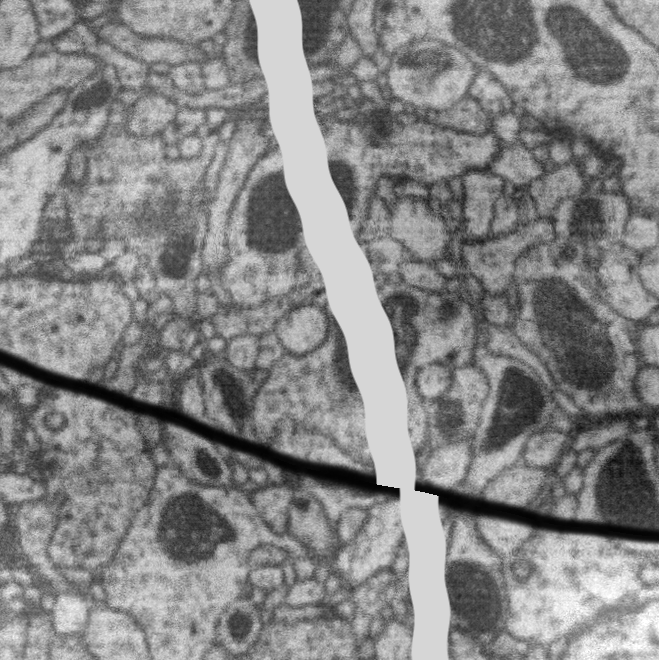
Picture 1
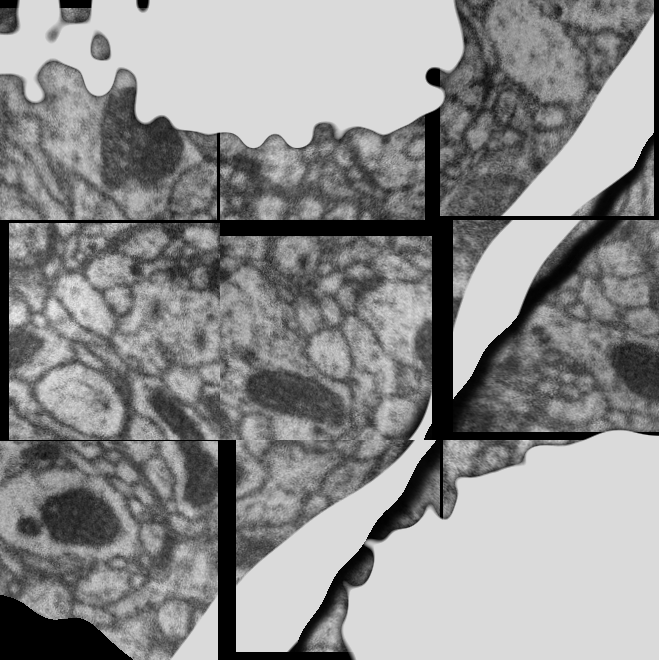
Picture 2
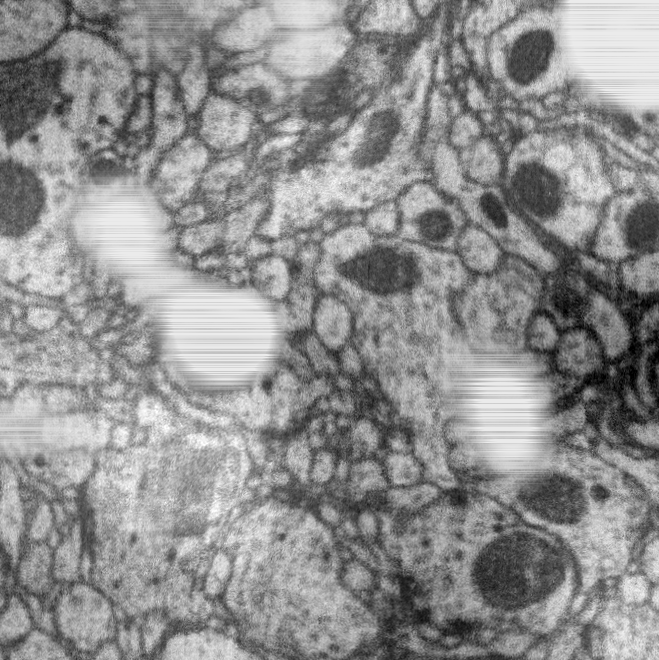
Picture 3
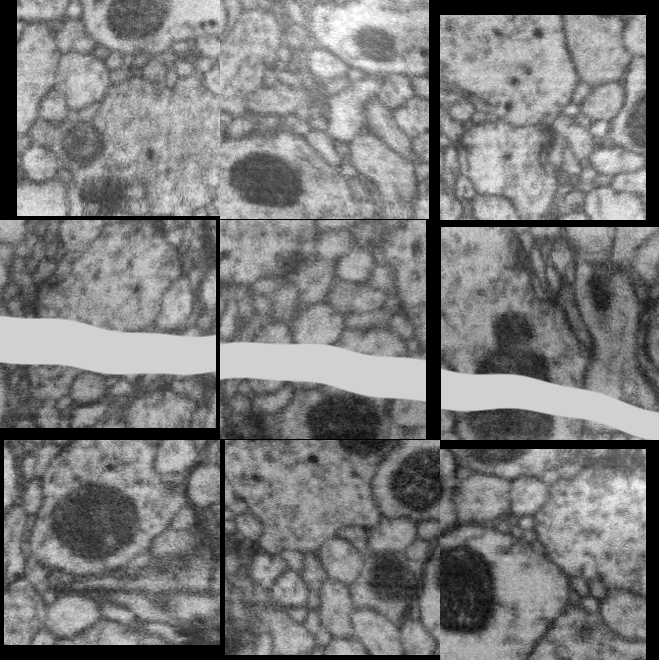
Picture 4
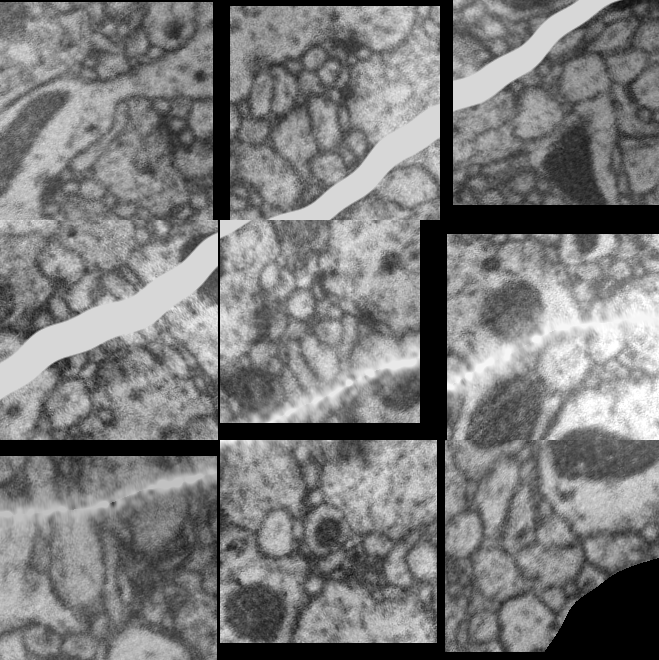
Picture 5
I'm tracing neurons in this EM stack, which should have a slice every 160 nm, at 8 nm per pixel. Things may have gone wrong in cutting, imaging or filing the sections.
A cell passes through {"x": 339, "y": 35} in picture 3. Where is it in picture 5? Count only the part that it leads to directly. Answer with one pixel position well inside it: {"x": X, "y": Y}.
{"x": 540, "y": 116}

